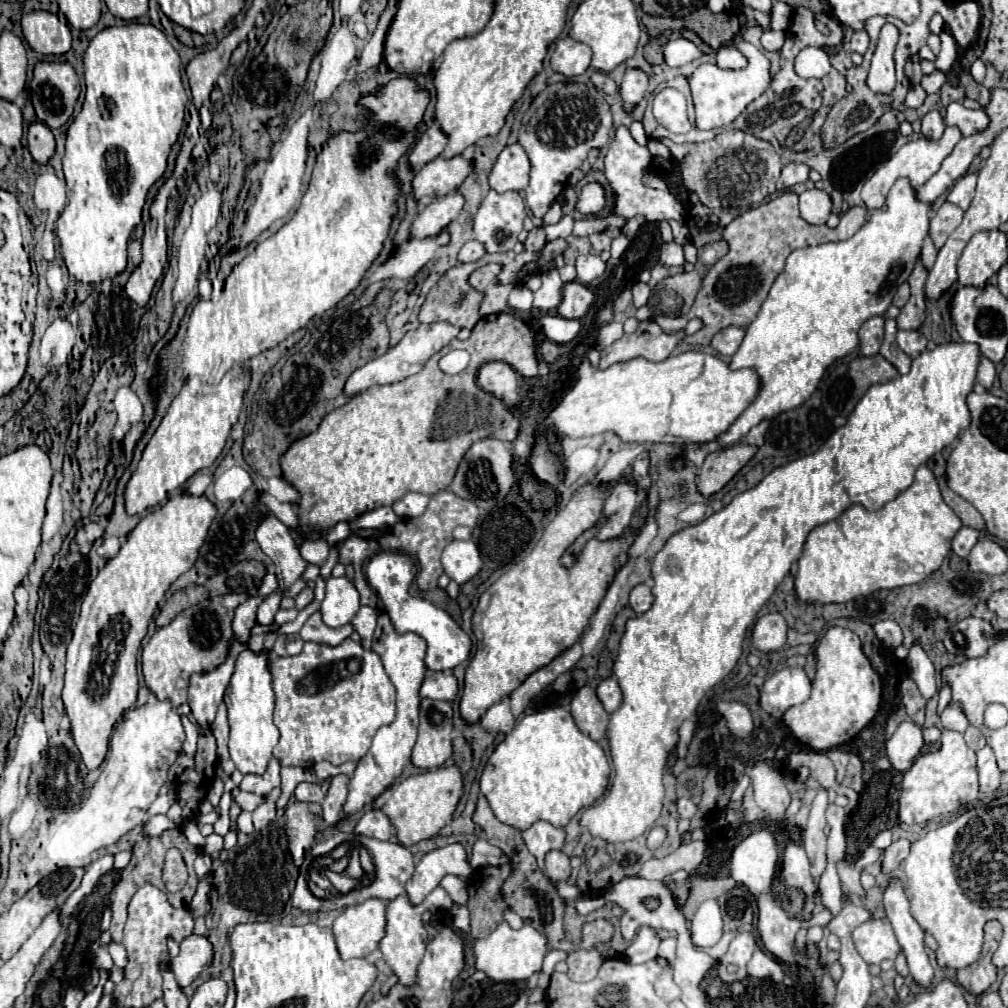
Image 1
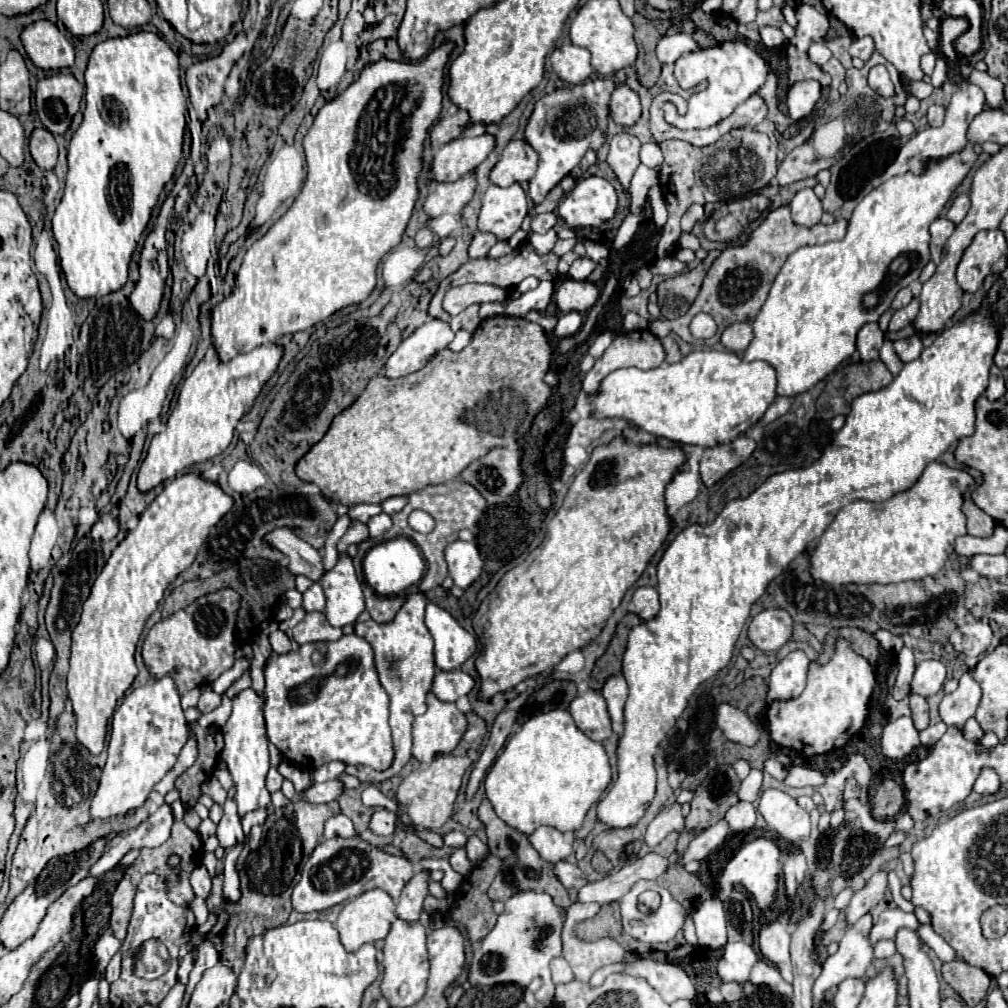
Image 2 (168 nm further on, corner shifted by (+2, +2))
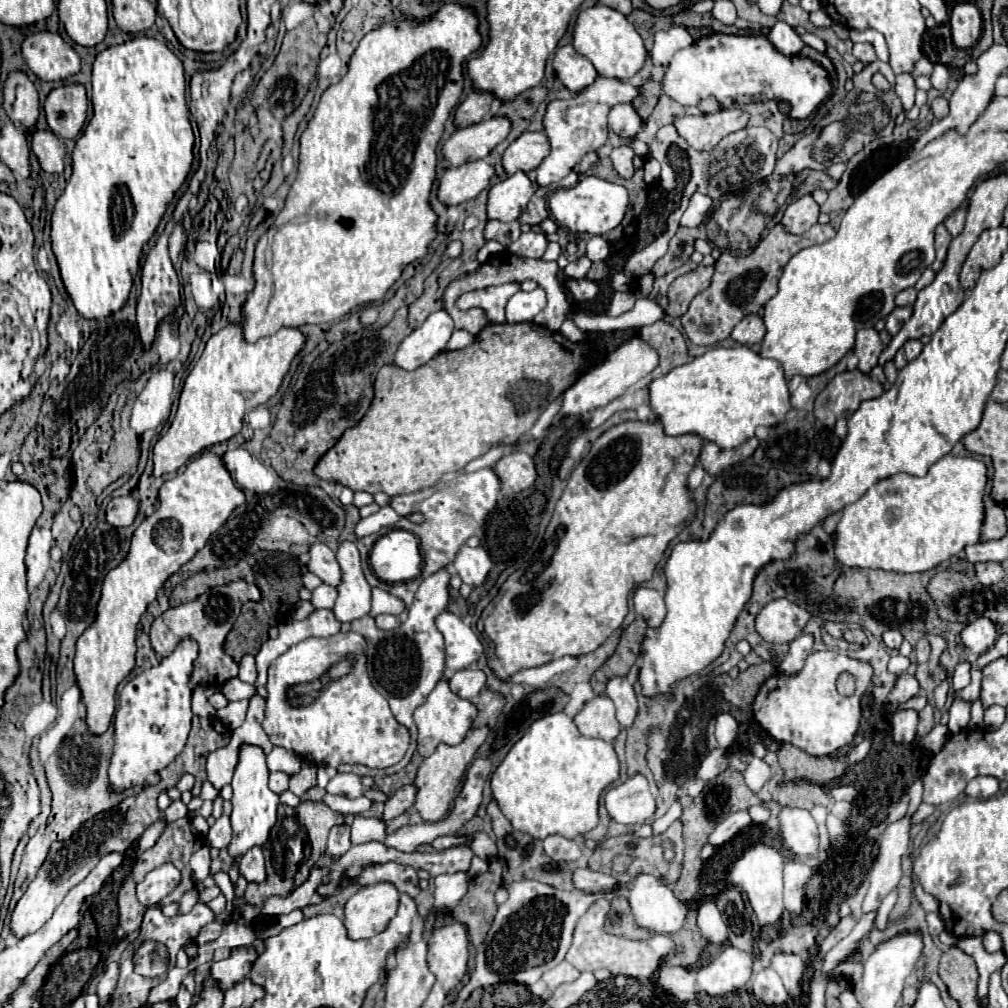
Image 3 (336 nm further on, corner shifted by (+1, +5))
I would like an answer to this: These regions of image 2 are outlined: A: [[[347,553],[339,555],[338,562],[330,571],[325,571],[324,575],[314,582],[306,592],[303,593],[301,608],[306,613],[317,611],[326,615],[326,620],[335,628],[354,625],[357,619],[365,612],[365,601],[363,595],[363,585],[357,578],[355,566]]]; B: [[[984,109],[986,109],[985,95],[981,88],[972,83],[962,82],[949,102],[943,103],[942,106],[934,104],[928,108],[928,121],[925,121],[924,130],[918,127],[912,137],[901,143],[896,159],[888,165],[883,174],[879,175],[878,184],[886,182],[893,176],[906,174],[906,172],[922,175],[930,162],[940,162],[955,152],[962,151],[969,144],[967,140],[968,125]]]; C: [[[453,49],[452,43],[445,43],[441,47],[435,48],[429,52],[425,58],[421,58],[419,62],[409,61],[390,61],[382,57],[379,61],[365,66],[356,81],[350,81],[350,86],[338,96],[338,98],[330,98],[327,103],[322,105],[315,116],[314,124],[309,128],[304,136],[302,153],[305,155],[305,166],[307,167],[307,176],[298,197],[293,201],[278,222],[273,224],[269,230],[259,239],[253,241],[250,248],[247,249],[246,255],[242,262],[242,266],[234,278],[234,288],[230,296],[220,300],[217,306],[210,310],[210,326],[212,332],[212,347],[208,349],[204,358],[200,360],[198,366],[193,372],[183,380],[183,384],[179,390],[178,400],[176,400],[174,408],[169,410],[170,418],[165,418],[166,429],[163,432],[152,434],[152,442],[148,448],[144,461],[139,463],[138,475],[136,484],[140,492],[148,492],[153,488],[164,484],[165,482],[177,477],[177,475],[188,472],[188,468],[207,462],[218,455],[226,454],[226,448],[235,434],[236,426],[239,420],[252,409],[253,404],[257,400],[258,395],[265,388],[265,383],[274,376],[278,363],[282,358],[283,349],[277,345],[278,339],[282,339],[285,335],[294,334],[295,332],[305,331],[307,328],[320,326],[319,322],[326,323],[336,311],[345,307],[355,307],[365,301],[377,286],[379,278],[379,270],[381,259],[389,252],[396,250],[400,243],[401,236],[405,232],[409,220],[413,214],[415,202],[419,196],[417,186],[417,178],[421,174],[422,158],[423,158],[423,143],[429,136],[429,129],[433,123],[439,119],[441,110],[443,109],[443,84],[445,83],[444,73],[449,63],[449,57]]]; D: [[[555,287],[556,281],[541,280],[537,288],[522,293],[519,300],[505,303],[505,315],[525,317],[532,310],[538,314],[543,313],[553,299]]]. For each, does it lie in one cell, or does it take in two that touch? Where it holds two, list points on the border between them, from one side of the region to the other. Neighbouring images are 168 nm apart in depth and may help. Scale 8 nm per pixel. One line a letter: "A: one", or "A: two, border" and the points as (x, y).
A: two, border (317, 581), (325, 597), (323, 611)
B: two, border (946, 104), (943, 122), (938, 126), (926, 125)
C: two, border (275, 344), (259, 345), (250, 351), (238, 353), (225, 362), (215, 356), (213, 348)
D: one

